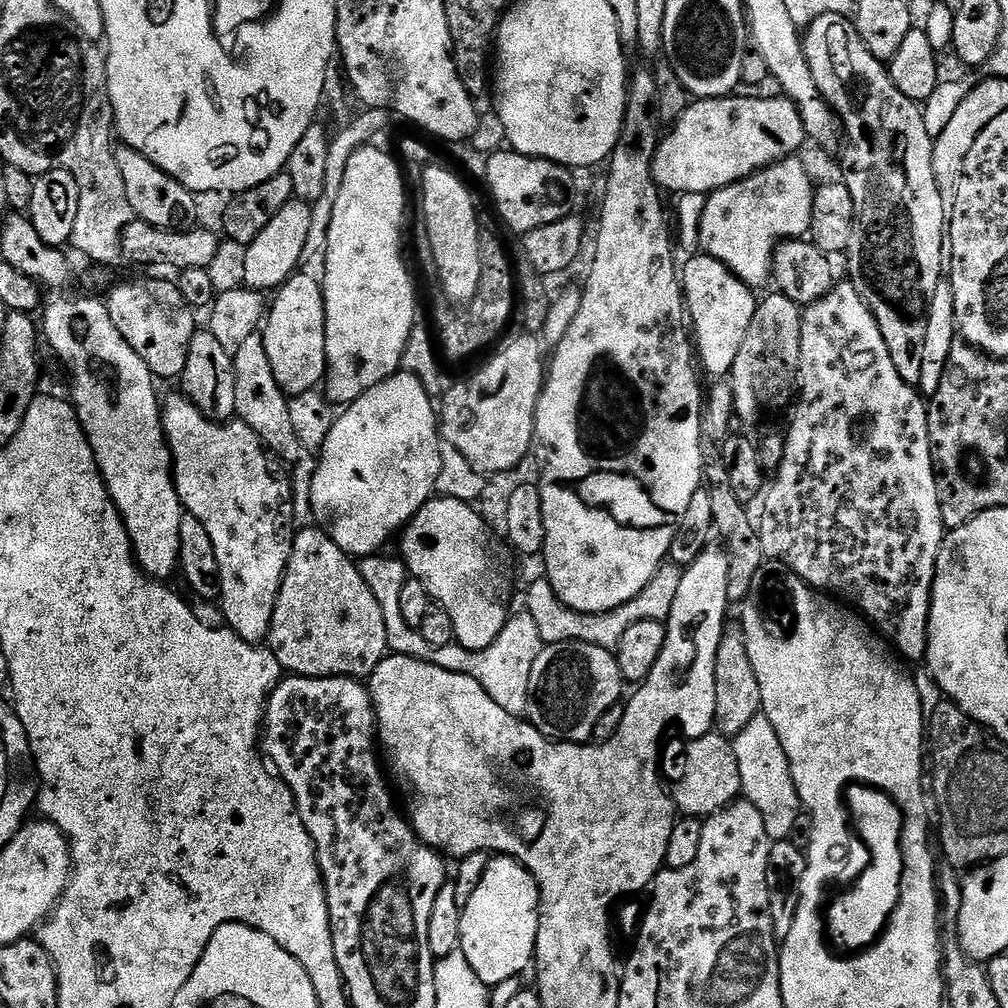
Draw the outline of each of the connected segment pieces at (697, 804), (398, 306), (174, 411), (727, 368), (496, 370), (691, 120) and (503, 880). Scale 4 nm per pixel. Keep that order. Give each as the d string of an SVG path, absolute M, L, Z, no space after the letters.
M713 730L704 736L698 736L687 741L688 753L684 756L684 773L676 784L676 789L671 789L670 795L675 807L688 818L707 818L715 812L721 812L741 795L740 775L738 774L738 758L734 758L732 740L729 737L721 736Z
M365 146L357 150L346 162L346 178L342 178L342 190L338 190L338 202L334 202L334 218L330 218L330 234L328 235L328 253L326 254L326 270L322 287L324 289L324 313L326 314L326 396L329 401L340 406L353 404L366 390L378 386L387 376L396 375L401 367L403 352L406 350L407 340L412 329L417 327L416 320L416 288L412 285L412 276L404 265L404 256L400 253L400 227L404 224L404 180L400 177L401 165L391 160L382 149L377 146Z
M177 394L169 404L167 401L162 415L164 438L172 451L172 470L180 502L187 515L198 518L198 522L206 526L206 534L210 534L210 542L214 542L214 554L218 554L218 604L224 607L227 627L238 633L246 643L263 645L272 629L274 606L284 581L284 571L292 553L294 529L297 527L298 509L289 469L264 447L249 424L207 420L195 404L183 395Z
M697 254L687 263L682 268L682 291L686 312L694 329L699 367L716 376L712 378L727 377L734 366L734 358L738 358L738 350L742 350L742 338L746 338L746 330L750 330L750 318L754 318L758 303L757 293L712 256Z
M523 334L517 340L512 340L489 364L484 364L469 380L464 380L461 384L456 384L452 389L450 387L443 393L442 402L438 408L438 423L443 439L450 446L454 446L458 450L458 454L462 454L462 458L466 458L466 462L470 462L470 466L474 466L479 472L491 474L491 472L508 472L511 468L516 468L528 456L528 451L533 451L534 437L536 435L536 407L540 401L540 392L544 388L546 379L546 351L545 345L541 343L535 335Z
M741 94L721 96L719 100L697 99L695 102L689 103L688 109L671 125L672 133L670 133L669 136L667 133L667 135L661 139L658 150L656 151L656 157L652 163L652 176L656 179L657 185L659 185L665 193L676 192L675 194L683 194L685 192L702 192L711 194L717 192L720 188L724 188L728 184L736 183L737 180L744 180L748 176L751 176L753 172L758 172L760 169L776 163L777 160L787 160L793 154L799 153L796 151L803 146L804 142L806 143L806 135L800 112L792 101L780 94L777 94L777 96L768 96L765 100L759 100L756 94L748 94L752 96L740 95Z
M512 854L493 855L489 859L485 873L474 894L470 895L469 904L462 909L462 934L460 935L460 950L466 954L466 962L478 974L478 978L489 986L504 984L515 976L520 976L524 971L529 971L536 954L536 939L540 925L540 891L536 879L528 873L527 868Z

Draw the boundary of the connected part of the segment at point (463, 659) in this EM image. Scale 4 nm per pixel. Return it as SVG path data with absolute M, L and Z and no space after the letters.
M385 554L365 556L358 567L366 586L378 598L378 606L382 606L382 618L386 618L386 638L388 647L397 656L409 656L415 660L426 660L429 664L445 668L451 672L461 672L474 678L506 710L511 716L523 717L528 711L528 691L530 690L530 670L534 670L534 662L538 662L538 654L546 647L542 634L538 634L538 625L526 610L509 615L502 634L489 648L481 652L471 652L458 643L450 643L441 648L430 646L426 638L422 638L419 630L412 628L402 618L402 586L409 580L408 567L403 559L391 560Z

